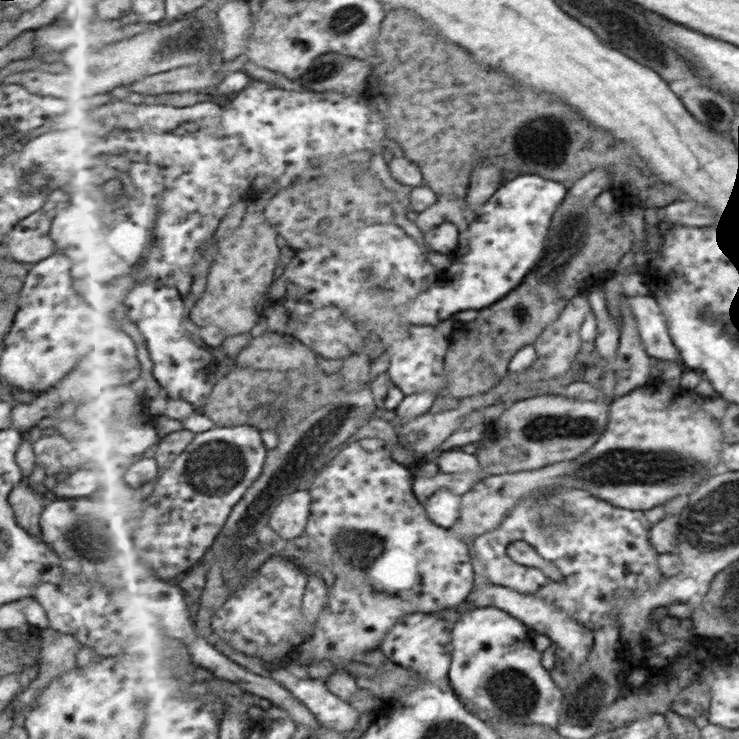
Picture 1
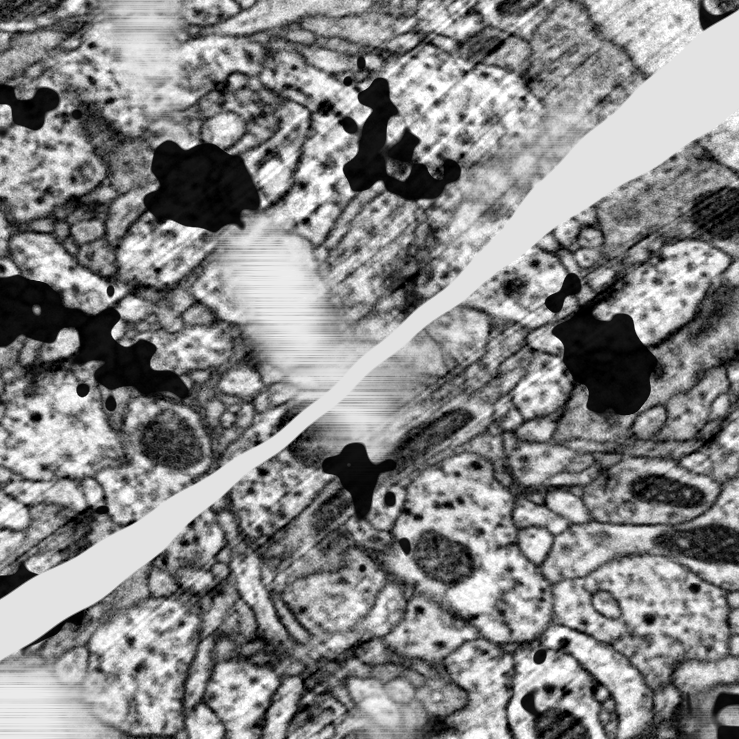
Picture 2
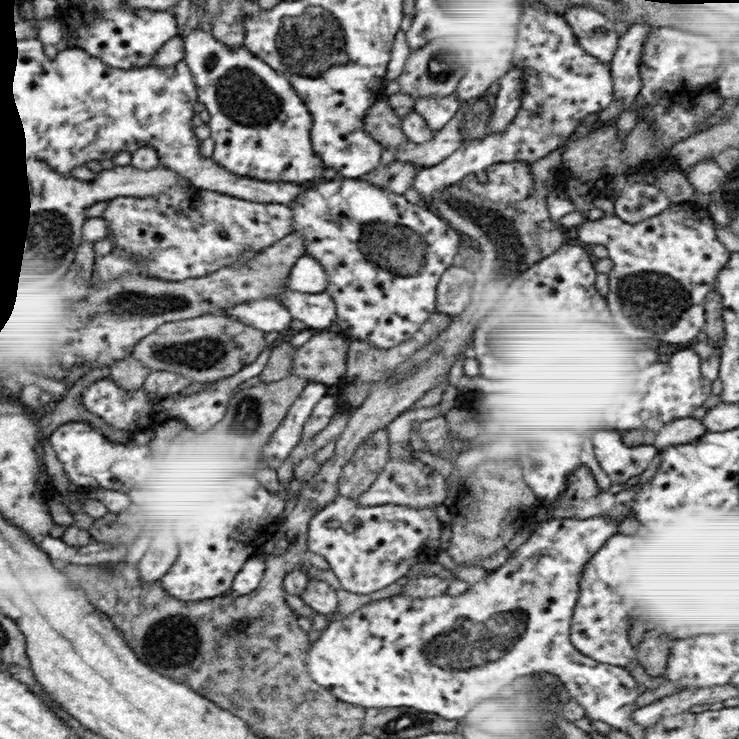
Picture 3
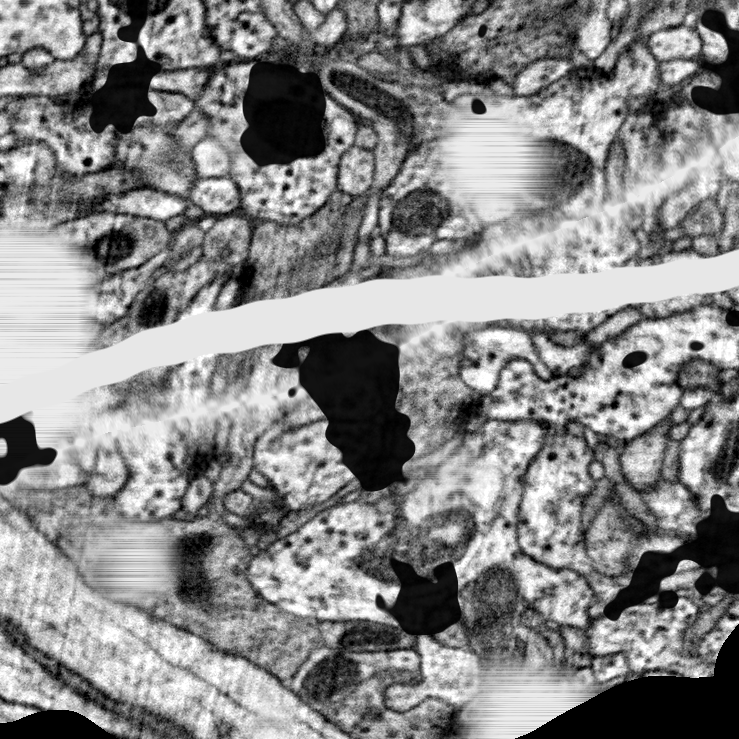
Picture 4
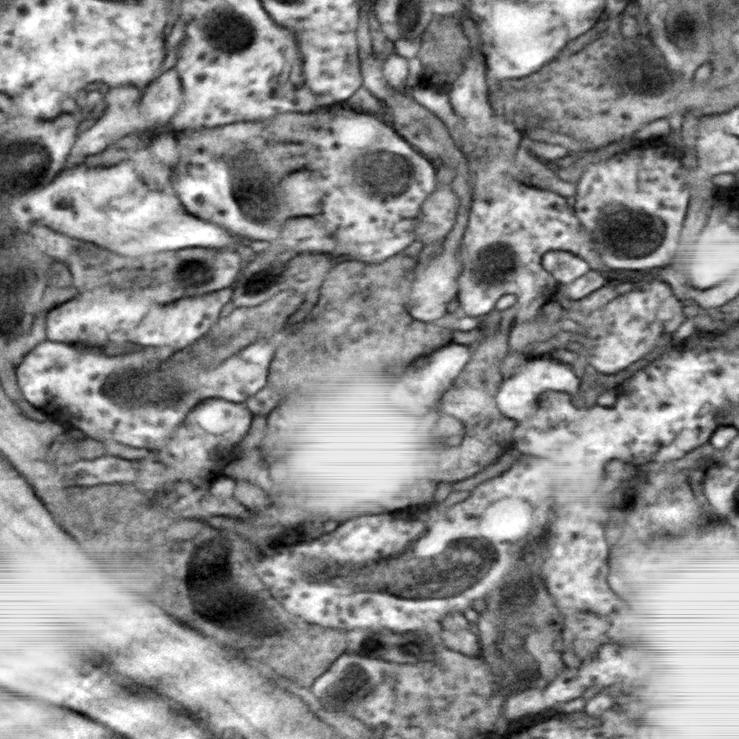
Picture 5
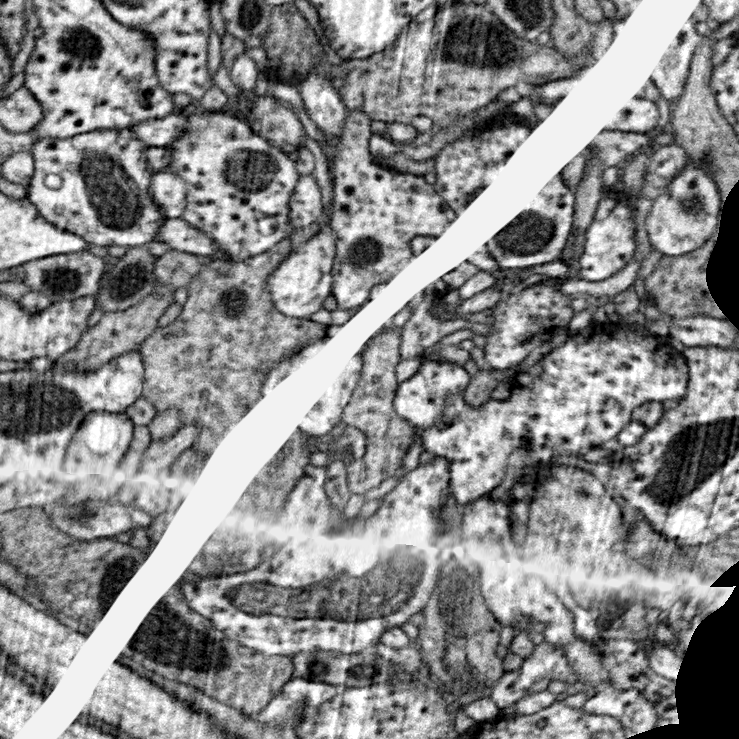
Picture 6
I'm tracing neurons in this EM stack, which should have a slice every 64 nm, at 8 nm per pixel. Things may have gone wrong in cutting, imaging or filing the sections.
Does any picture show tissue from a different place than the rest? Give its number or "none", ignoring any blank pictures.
none

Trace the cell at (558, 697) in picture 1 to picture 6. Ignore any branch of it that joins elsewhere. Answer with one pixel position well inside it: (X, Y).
(90, 74)

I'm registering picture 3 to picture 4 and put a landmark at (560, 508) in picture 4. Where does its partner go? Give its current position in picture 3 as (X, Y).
(615, 611)

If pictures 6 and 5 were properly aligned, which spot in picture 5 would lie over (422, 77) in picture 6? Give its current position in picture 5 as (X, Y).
(576, 101)

